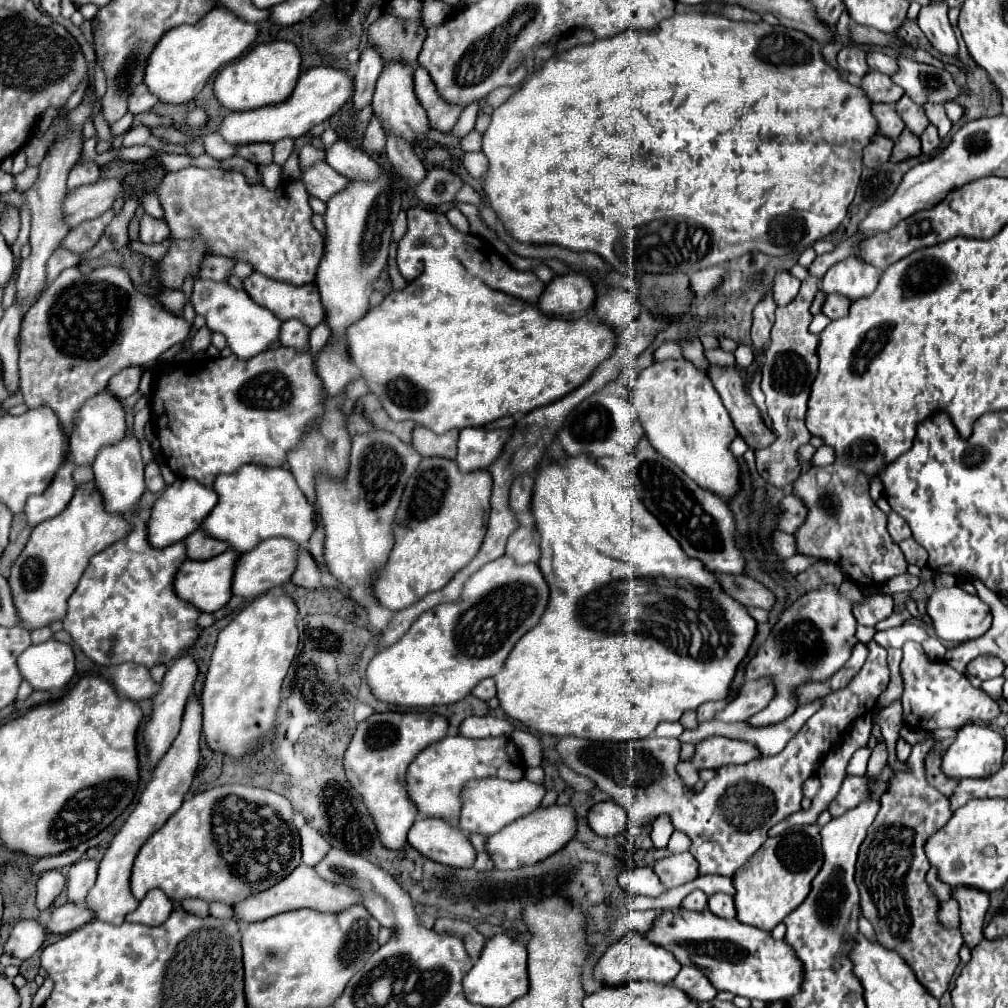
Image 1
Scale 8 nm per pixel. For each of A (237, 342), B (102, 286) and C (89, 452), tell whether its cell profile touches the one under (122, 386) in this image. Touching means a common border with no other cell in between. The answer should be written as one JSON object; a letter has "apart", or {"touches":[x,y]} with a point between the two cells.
{"A":"apart","B":{"touches":[124,368]},"C":{"touches":[112,394]}}

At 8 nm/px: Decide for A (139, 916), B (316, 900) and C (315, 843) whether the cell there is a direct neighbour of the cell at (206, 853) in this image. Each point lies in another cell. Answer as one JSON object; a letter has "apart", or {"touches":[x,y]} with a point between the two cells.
{"A":{"touches":[156,888]},"B":{"touches":[269,887]},"C":{"touches":[300,845]}}

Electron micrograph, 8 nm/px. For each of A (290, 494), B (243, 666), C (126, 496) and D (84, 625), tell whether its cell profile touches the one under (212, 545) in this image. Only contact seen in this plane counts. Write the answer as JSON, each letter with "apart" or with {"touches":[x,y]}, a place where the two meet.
{"A":{"touches":[214,537]},"B":"apart","C":"apart","D":{"touches":[185,549]}}

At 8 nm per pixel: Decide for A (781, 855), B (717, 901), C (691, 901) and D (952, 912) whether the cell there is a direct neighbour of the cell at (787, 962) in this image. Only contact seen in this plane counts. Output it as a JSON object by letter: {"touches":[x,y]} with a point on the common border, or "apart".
{"A":{"touches":[752,925]},"B":{"touches":[719,916]},"C":{"touches":[692,909]},"D":"apart"}

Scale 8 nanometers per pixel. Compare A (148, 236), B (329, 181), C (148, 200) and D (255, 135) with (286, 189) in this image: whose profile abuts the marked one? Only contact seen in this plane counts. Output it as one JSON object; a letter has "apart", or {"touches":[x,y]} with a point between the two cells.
{"A":{"touches":[168,236]},"B":{"touches":[305,187]},"C":{"touches":[161,206]},"D":"apart"}

